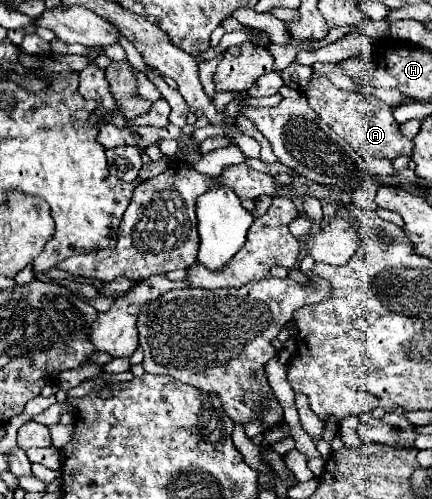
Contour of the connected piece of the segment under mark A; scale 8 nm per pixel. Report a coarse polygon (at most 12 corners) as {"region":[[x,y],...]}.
{"region":[[312,75],[306,98],[362,158],[412,156],[386,102]]}

